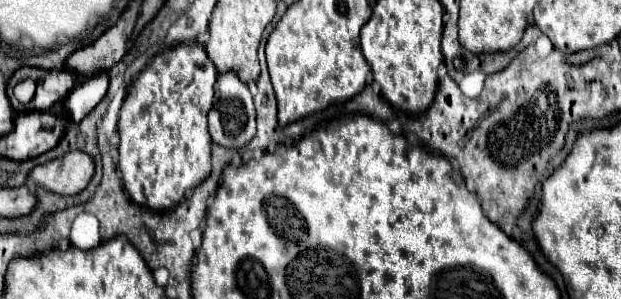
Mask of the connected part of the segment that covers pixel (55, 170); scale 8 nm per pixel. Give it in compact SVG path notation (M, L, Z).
M71 150L61 158L35 166L29 184L49 188L57 194L71 196L81 192L93 176L93 158L83 150Z

